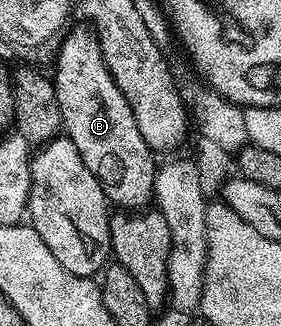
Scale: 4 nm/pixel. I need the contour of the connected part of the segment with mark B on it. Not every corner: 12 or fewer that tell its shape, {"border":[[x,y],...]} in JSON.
{"border":[[96,32],[64,33],[64,135],[110,205],[144,209],[158,161]]}

